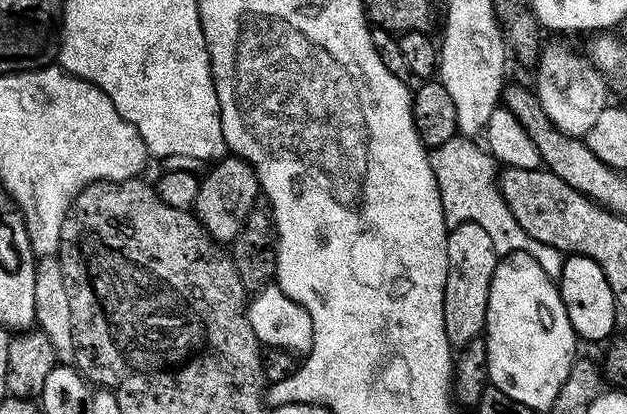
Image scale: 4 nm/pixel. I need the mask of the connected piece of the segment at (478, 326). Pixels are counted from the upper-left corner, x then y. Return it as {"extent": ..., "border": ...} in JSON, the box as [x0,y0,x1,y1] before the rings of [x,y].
{"extent":[444,221,500,349],"border":[[[472,221],[458,224],[447,231],[446,253],[448,270],[444,286],[444,330],[448,334],[450,345],[459,349],[483,335],[488,310],[488,290],[500,256],[493,249],[487,231]]]}

